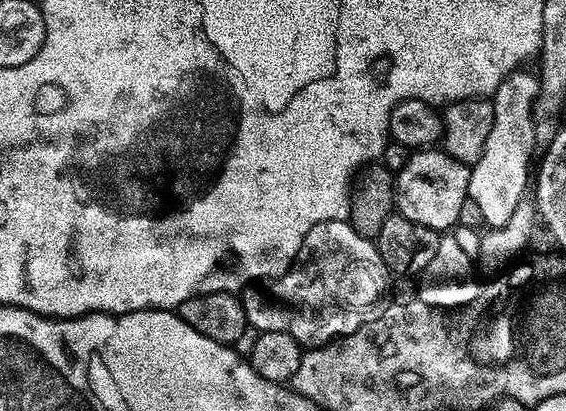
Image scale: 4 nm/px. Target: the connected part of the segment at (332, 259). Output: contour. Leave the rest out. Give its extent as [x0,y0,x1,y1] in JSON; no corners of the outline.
[241,220,388,347]

